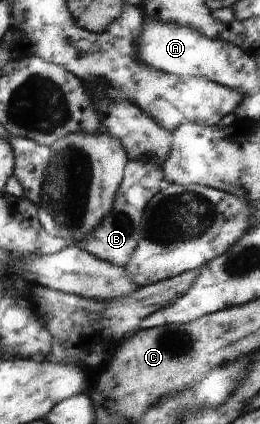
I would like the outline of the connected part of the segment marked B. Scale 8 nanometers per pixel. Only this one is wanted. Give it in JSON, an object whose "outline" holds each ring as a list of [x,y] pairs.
{"outline":[[[129,160],[125,166],[123,182],[117,188],[117,200],[113,200],[112,210],[105,215],[105,220],[101,220],[99,226],[93,228],[91,236],[87,236],[78,246],[101,260],[126,267],[131,256],[137,252],[137,244],[143,238],[143,208],[147,208],[149,200],[166,185],[164,169],[161,166],[162,164],[151,160]]]}

